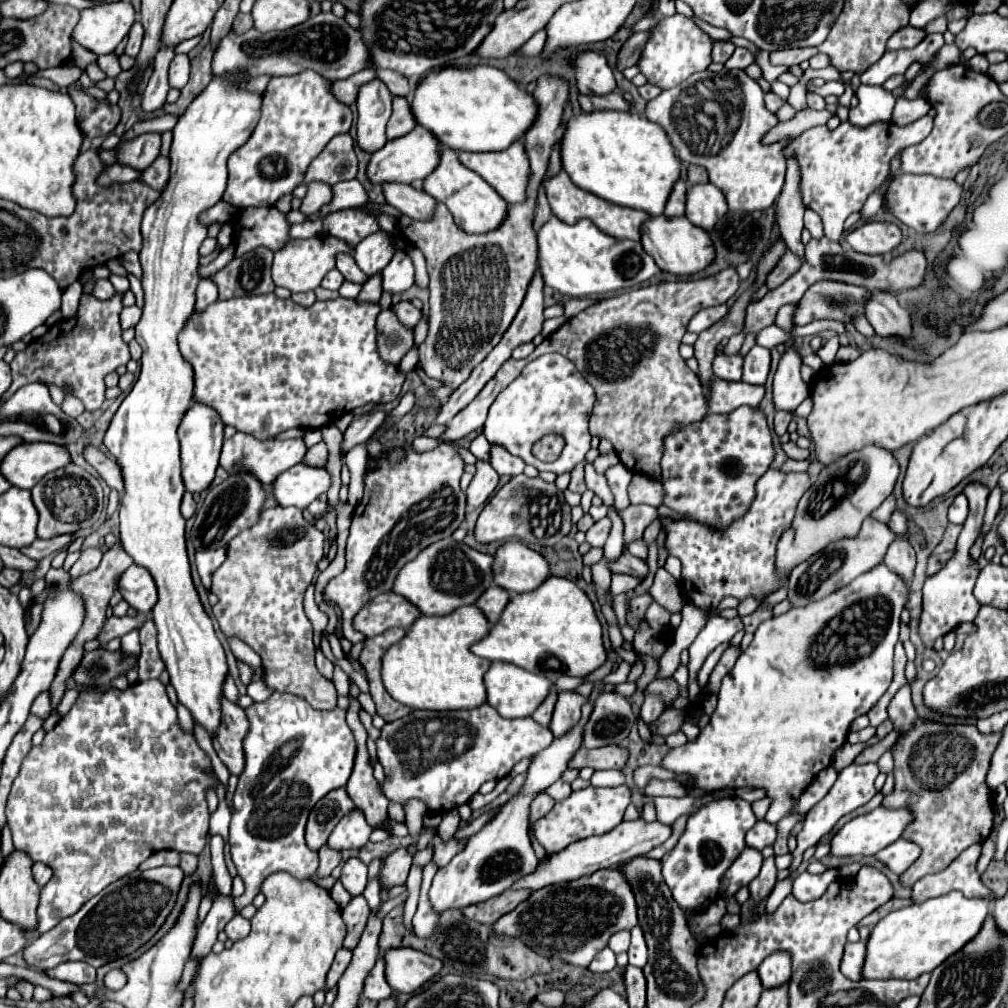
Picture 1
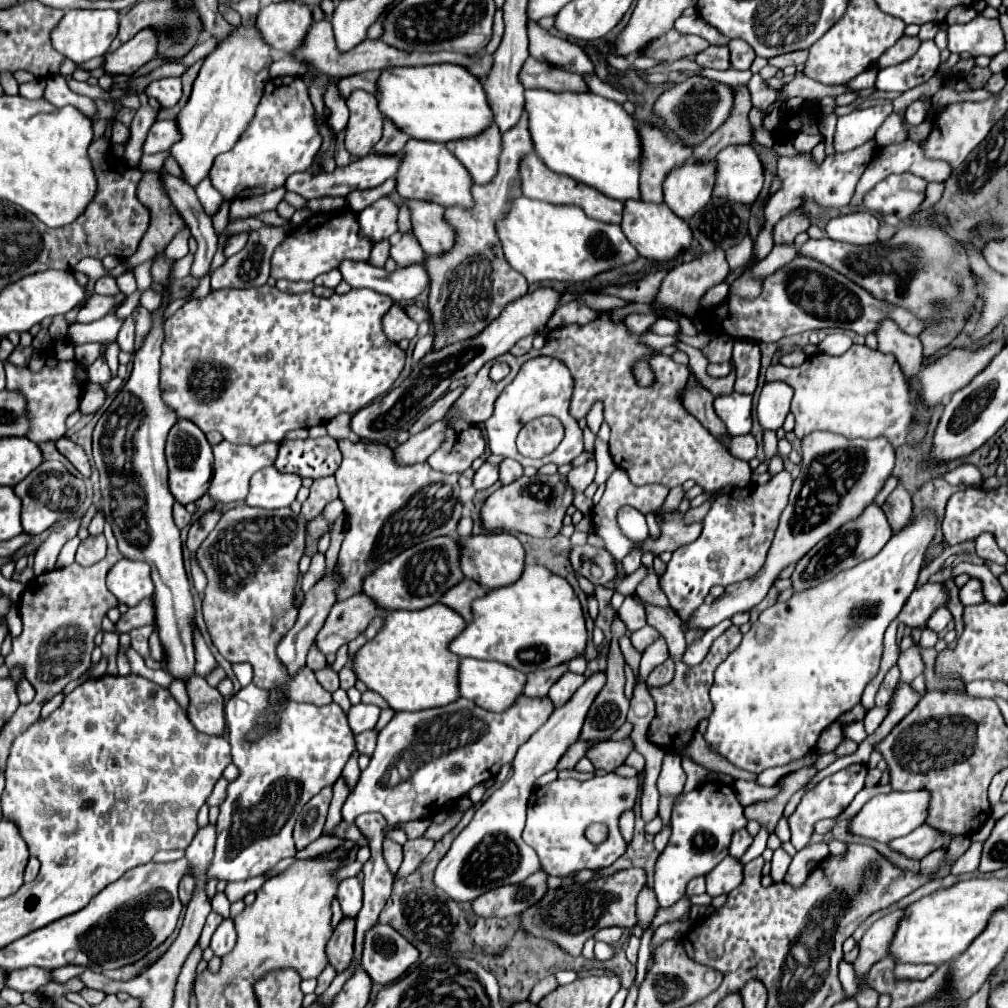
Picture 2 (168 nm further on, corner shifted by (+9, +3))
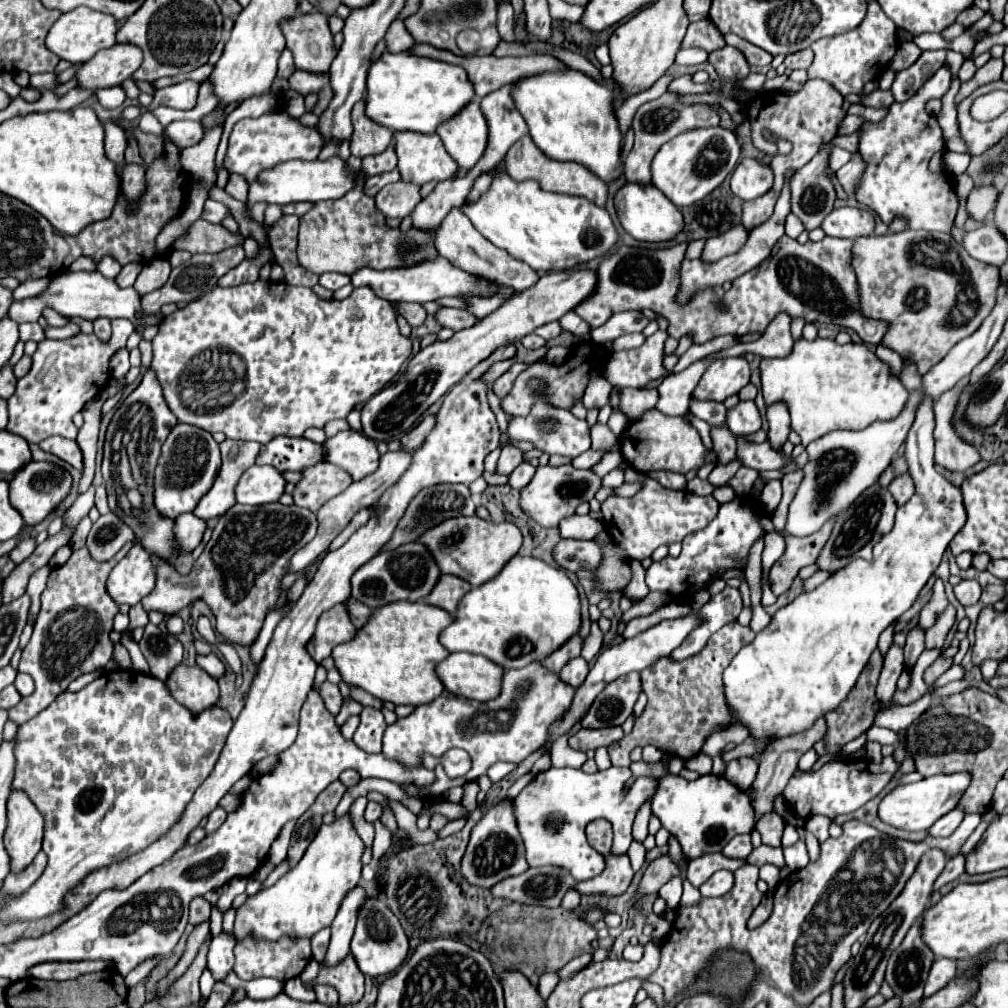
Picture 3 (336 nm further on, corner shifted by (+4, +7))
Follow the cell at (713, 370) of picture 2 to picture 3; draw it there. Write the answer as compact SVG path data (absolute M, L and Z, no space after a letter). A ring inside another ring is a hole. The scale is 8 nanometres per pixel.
M731 357L731 359L717 359L709 365L703 373L695 397L699 399L717 399L723 401L725 397L739 393L741 387L749 383L749 363L745 357Z

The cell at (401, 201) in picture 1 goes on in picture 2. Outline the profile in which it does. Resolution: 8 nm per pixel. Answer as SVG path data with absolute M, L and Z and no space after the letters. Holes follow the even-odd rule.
M410 199L408 205L412 207L412 229L424 249L426 255L442 255L454 247L454 233L452 225L444 219L444 205L428 203Z

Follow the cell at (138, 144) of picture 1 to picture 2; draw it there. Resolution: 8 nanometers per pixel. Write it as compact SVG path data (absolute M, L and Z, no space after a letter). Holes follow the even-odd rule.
M156 121L148 133L144 143L144 153L160 153L168 151L180 139L180 131L176 129L176 121Z

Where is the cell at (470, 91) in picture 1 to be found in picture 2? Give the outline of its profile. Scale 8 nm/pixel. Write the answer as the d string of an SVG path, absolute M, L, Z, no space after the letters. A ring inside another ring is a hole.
M452 63L384 69L376 97L380 113L412 139L446 143L478 135L492 123L492 109L486 103L482 81Z

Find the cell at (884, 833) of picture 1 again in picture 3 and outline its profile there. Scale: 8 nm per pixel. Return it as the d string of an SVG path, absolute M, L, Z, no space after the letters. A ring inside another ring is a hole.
M959 773L959 775L933 775L925 777L917 783L909 785L899 785L891 793L883 797L879 803L879 819L885 821L887 825L903 831L925 831L929 829L939 817L945 813L953 811L961 791L969 785L969 773Z

